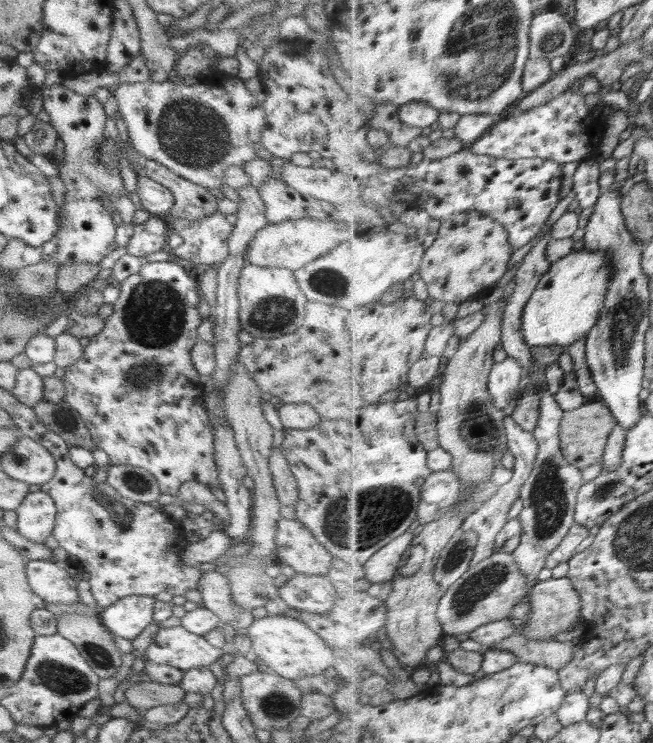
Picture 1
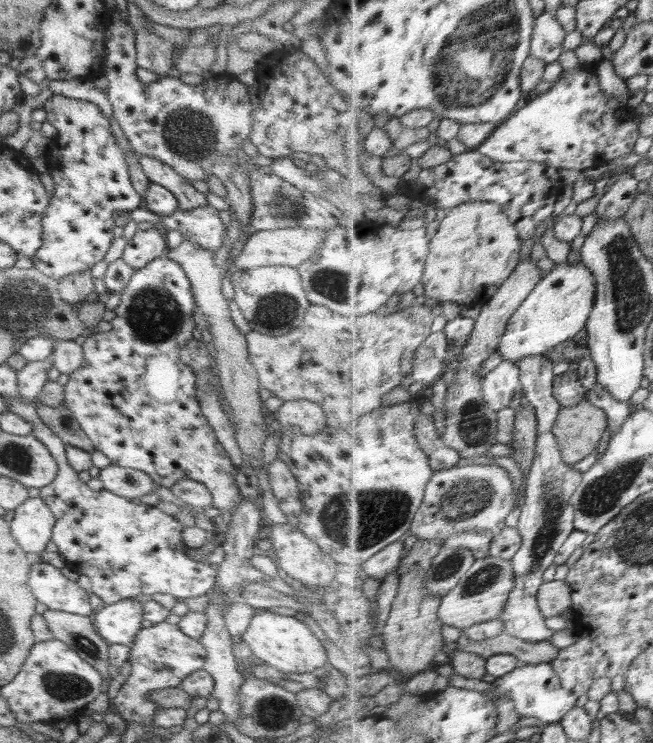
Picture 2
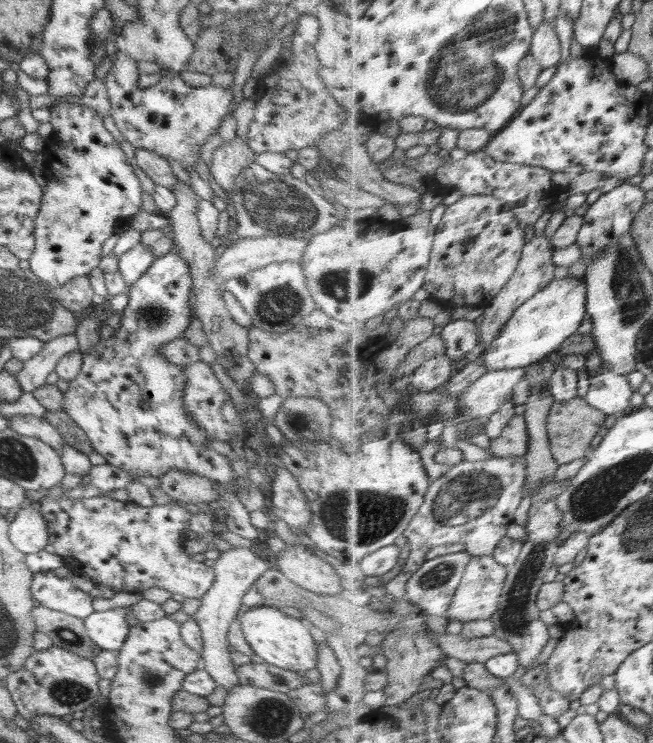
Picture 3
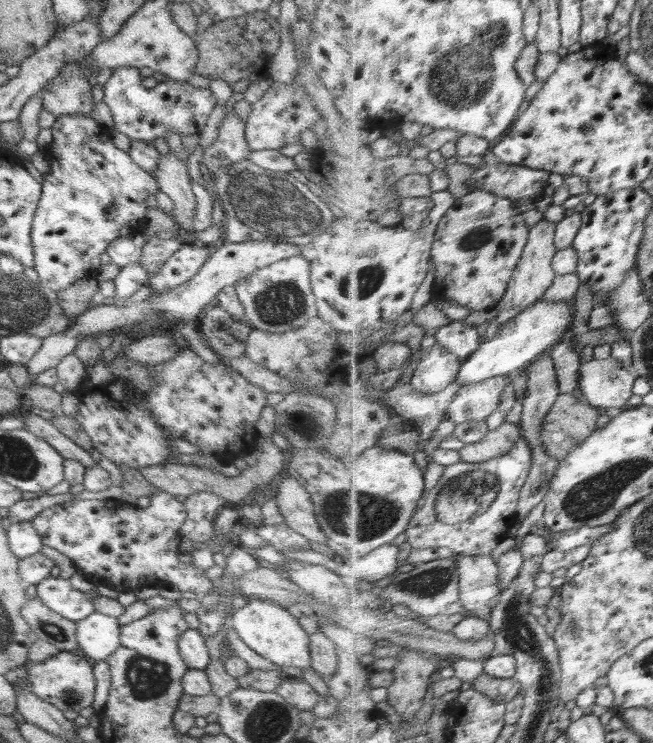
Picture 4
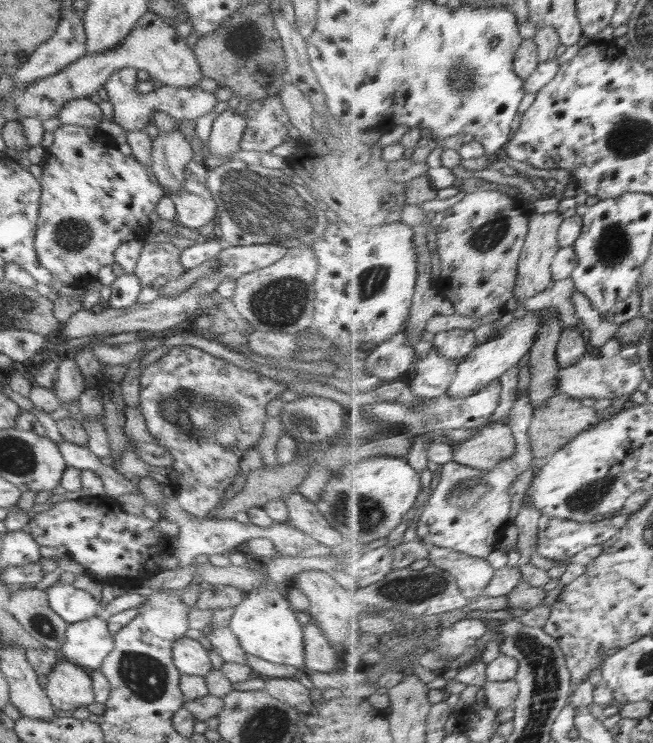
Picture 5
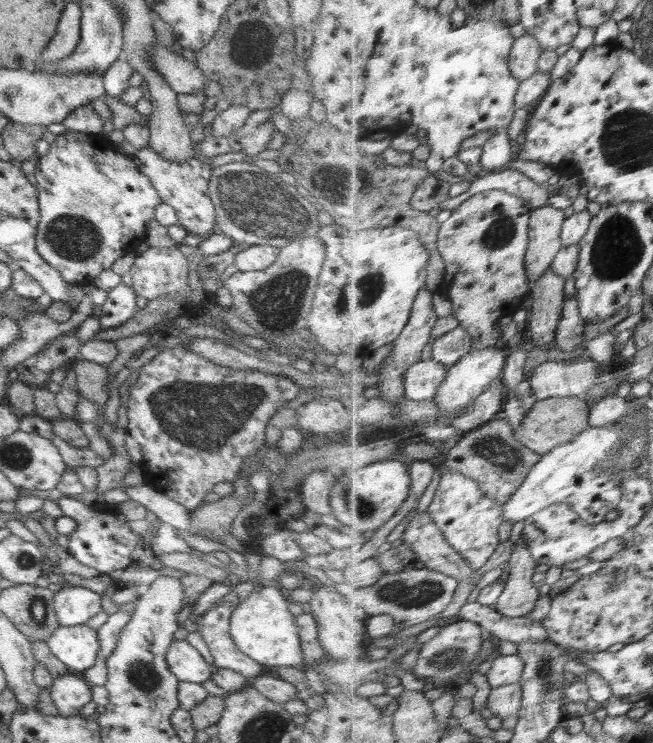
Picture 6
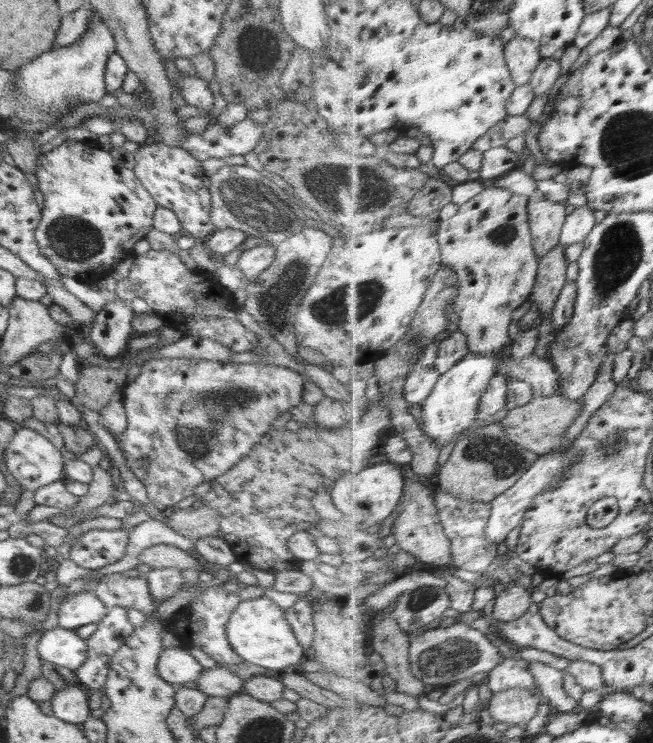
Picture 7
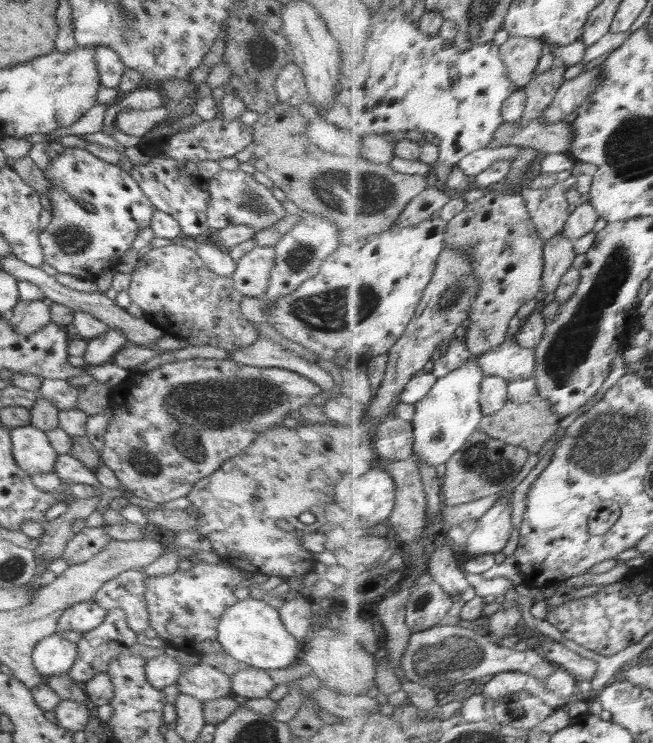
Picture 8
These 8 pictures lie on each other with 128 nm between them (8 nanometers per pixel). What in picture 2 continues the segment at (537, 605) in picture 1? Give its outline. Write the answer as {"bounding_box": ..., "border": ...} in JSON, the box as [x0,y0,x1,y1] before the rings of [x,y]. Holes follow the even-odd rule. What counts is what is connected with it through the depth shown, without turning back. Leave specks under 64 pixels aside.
{"bounding_box":[539,579,573,619],"border":[[[567,579],[549,581],[541,588],[539,602],[546,619],[562,617],[566,610],[573,608],[573,587]]]}

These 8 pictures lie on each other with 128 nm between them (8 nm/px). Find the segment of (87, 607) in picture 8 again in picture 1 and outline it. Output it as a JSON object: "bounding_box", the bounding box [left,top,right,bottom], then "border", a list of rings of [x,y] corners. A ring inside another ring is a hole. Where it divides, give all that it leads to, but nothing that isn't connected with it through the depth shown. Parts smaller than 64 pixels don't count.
{"bounding_box":[25,560,80,606],"border":[[[28,560],[25,564],[25,571],[30,588],[45,602],[56,604],[56,606],[74,606],[76,602],[80,602],[76,589],[77,580],[75,576],[63,569],[62,564],[48,560]]]}

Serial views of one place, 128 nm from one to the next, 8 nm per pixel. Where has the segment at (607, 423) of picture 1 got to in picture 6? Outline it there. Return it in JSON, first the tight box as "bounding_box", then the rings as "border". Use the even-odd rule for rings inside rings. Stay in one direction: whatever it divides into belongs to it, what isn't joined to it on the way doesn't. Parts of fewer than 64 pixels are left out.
{"bounding_box":[515,397,592,455],"border":[[[556,397],[539,401],[524,419],[522,426],[515,429],[515,434],[527,447],[545,455],[558,446],[572,442],[588,430],[591,427],[591,413],[592,407],[580,397]]]}

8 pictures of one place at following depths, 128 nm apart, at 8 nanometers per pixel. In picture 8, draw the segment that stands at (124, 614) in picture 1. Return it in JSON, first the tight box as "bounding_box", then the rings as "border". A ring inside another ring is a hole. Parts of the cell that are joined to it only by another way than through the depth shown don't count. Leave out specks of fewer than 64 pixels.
{"bounding_box":[31,633,77,676],"border":[[[56,633],[39,640],[31,654],[36,670],[44,676],[68,673],[77,656],[76,643]]]}

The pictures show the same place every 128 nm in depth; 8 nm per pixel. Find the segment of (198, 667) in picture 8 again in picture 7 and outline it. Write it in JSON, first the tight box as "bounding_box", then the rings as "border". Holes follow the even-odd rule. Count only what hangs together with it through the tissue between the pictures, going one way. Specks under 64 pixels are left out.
{"bounding_box":[195,667,243,698],"border":[[[226,667],[203,668],[195,683],[208,697],[229,698],[243,690],[242,679]]]}

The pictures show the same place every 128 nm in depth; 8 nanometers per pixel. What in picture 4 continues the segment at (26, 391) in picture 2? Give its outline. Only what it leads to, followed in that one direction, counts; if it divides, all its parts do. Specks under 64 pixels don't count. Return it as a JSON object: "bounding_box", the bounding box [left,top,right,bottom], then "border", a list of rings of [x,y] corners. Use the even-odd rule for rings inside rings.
{"bounding_box":[25,239,301,384],"border":[[[271,239],[237,243],[221,241],[215,245],[212,254],[208,256],[200,270],[188,282],[156,294],[146,301],[134,301],[126,306],[114,306],[107,303],[97,305],[72,318],[66,331],[43,339],[38,353],[34,354],[34,357],[25,365],[29,378],[35,384],[34,380],[40,373],[55,368],[64,356],[73,353],[79,339],[86,336],[98,337],[100,334],[124,332],[128,328],[144,322],[151,326],[169,322],[192,322],[198,314],[204,313],[210,305],[216,303],[216,296],[224,286],[233,285],[235,282],[239,282],[239,279],[252,274],[259,268],[271,265],[273,262],[300,254],[301,249],[294,246],[294,243],[274,242]]]}

